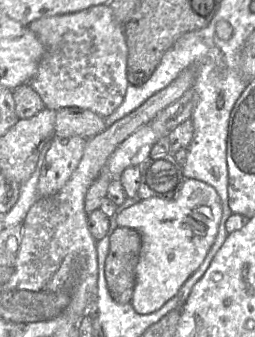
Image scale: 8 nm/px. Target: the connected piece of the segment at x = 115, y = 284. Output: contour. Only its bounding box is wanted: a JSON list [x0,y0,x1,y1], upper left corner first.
[105,227,141,304]

